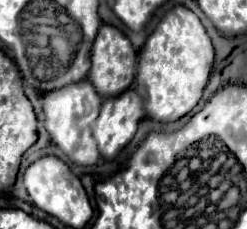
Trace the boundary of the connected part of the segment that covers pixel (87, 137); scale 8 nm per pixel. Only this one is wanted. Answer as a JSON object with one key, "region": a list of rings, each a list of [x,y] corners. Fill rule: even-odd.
{"region":[[[89,80],[69,84],[61,90],[53,90],[43,96],[43,112],[45,112],[45,128],[51,136],[51,140],[69,156],[71,162],[79,166],[93,166],[99,160],[97,142],[93,138],[91,126],[95,118],[99,116],[103,98],[99,98],[97,90],[91,86]]]}

